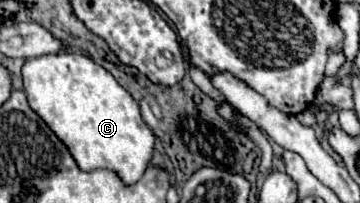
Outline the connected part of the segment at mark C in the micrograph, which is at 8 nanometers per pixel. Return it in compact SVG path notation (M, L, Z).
M55 53L27 59L21 77L29 107L69 147L83 171L111 169L127 185L141 179L151 165L155 135L141 119L137 101L107 69L81 53Z

